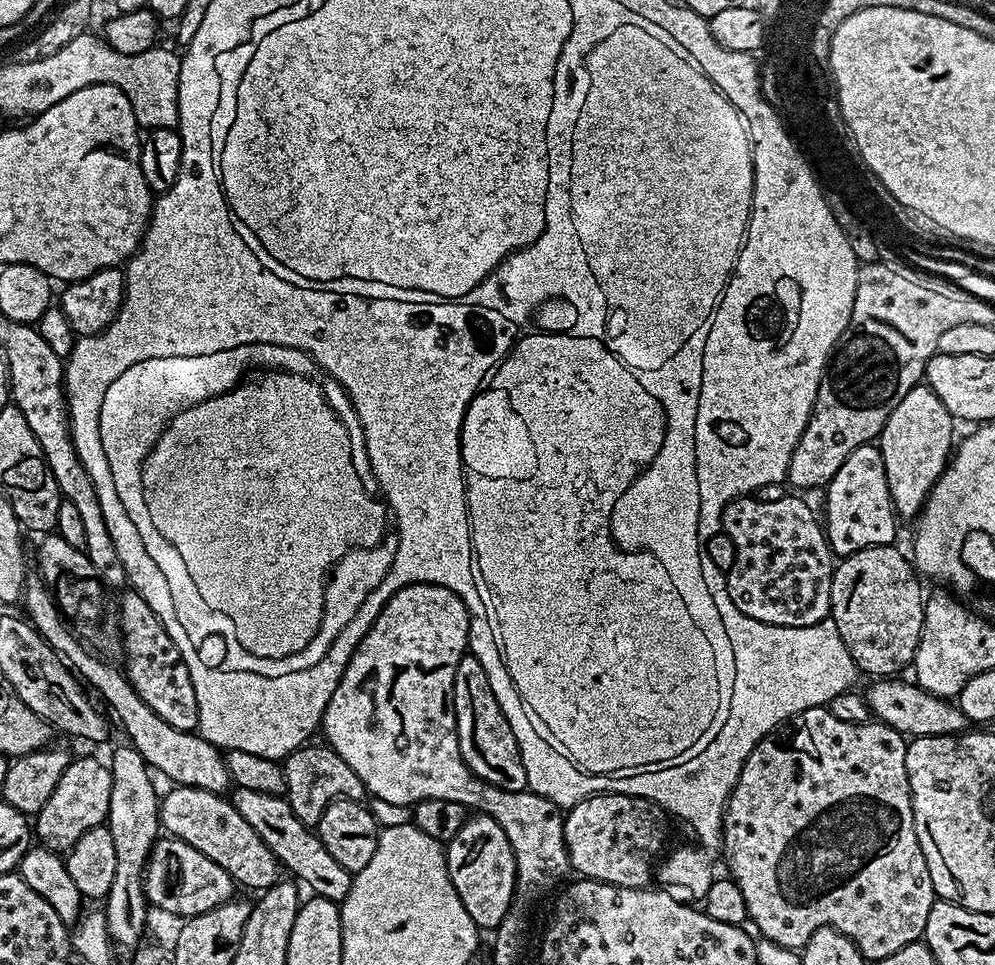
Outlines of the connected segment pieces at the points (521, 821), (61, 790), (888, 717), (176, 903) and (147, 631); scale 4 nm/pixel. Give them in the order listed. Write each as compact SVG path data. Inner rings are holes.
M411 584L397 588L348 659L338 690L334 690L334 698L330 698L330 706L324 711L322 736L324 732L327 747L333 748L345 760L346 766L362 778L365 789L384 804L415 806L424 800L442 798L494 818L494 822L506 830L506 838L513 848L518 850L515 899L536 900L564 875L569 875L568 851L564 845L565 813L554 802L533 792L511 792L490 786L476 777L462 758L452 691L454 670L458 670L458 662L469 651L469 619L461 596L442 586Z
M84 756L81 760L73 759L58 778L58 786L54 786L54 794L50 794L46 806L37 812L34 817L34 836L43 847L49 848L51 852L67 853L69 848L82 838L82 834L91 828L99 828L107 821L110 810L110 786L112 785L112 770L107 763L95 760L92 756Z
M876 678L866 691L868 711L881 724L888 724L894 730L904 733L905 737L917 736L955 736L969 727L969 720L962 710L945 697L927 692L915 682L900 680L904 678Z
M161 838L152 847L144 871L144 892L153 909L161 908L172 916L187 918L229 903L237 895L238 885L218 862L210 862L202 850L194 850L194 846L175 838Z
M135 590L125 591L125 596L118 600L118 619L122 633L123 671L132 684L132 688L162 718L162 722L170 722L178 730L196 732L198 722L198 694L194 694L194 682L190 682L190 670L186 670L186 662L180 657L178 646L166 634L158 614L150 610L146 598L142 598Z

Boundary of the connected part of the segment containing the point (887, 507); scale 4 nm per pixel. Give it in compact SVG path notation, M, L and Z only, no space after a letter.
M875 443L850 450L850 458L842 462L838 474L826 486L822 527L833 557L843 558L870 546L896 544L896 507L890 498L890 486L886 482L886 466Z

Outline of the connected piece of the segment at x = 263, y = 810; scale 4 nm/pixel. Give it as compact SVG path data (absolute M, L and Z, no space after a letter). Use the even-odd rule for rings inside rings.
M236 788L230 796L232 805L258 830L258 838L270 846L270 850L280 860L285 869L293 872L291 875L309 893L321 896L327 900L342 901L346 894L350 894L353 873L341 866L330 855L330 850L322 846L319 835L313 829L308 828L294 814L294 810L289 806L287 799L283 795L271 796L270 794L258 794L258 790L246 790L245 788Z

